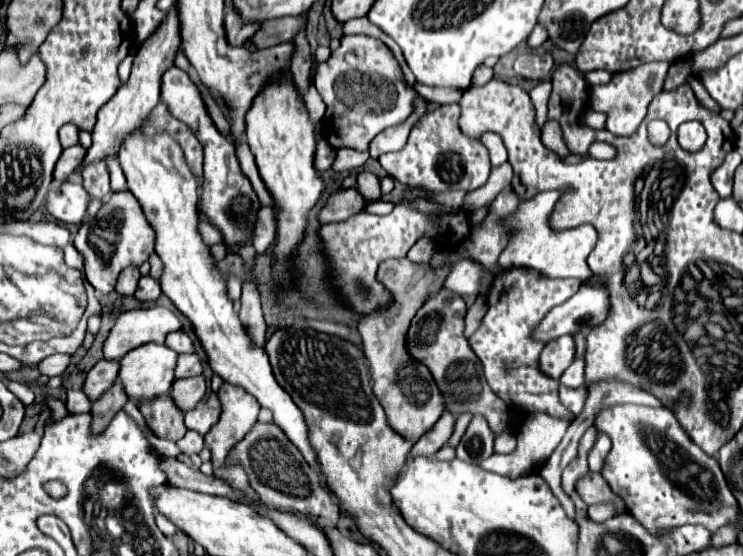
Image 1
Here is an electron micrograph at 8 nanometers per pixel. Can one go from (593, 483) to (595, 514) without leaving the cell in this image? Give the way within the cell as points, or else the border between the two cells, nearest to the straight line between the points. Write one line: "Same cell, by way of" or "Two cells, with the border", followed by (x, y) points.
Two cells, with the border (588, 506), (612, 502), (616, 506), (618, 514)

